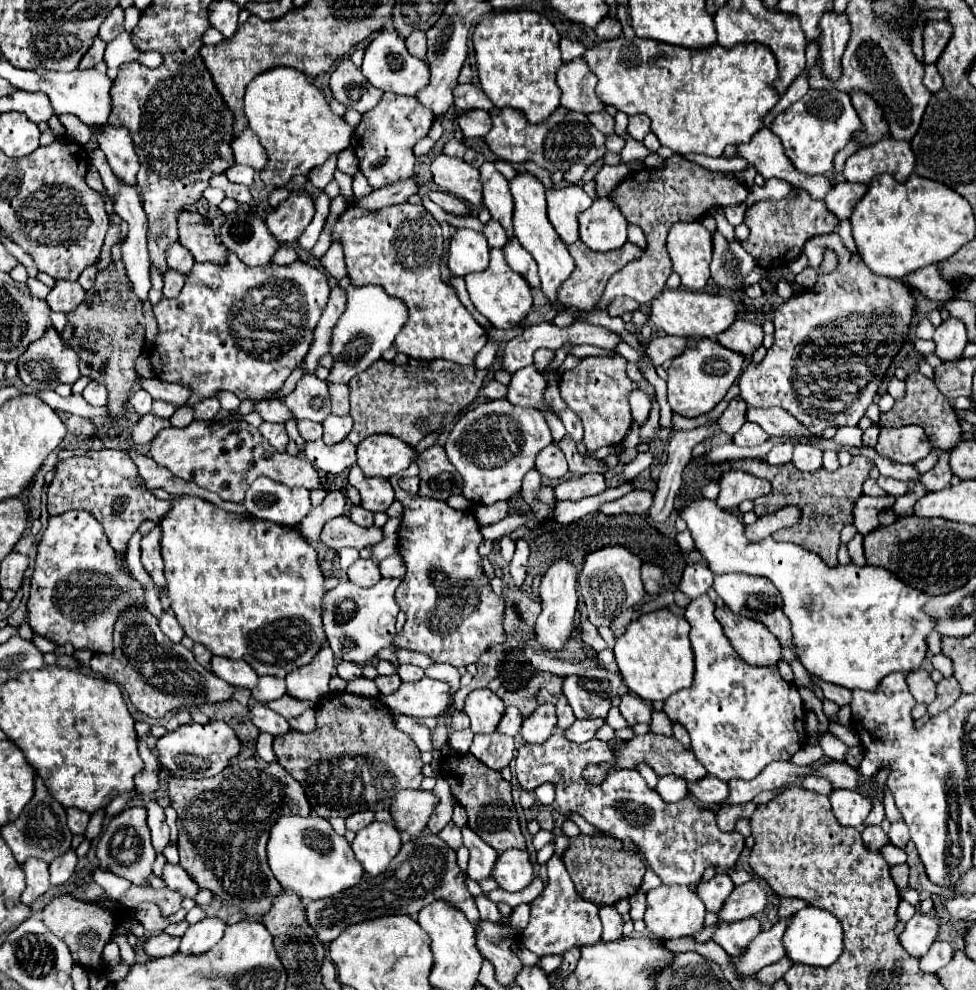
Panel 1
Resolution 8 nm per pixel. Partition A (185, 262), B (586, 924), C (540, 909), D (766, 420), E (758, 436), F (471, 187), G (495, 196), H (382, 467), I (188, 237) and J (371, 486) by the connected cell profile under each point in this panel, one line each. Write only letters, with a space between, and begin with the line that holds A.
A
B C
D
E
F
G
H
I
J

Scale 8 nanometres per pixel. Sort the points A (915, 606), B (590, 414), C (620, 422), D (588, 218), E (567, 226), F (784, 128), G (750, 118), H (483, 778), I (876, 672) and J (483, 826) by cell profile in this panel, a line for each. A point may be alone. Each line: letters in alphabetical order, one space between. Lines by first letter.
A I
B C
D
E
F
G
H J

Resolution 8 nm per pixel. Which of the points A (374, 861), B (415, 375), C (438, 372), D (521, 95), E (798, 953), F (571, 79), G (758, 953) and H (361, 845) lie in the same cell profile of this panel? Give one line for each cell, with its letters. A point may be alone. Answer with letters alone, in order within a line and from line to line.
A H
B C
D
E
F
G

